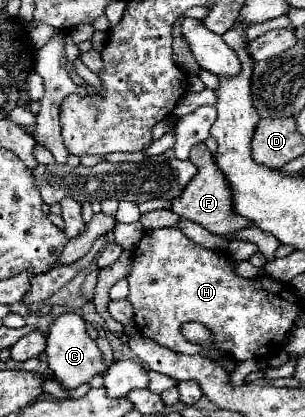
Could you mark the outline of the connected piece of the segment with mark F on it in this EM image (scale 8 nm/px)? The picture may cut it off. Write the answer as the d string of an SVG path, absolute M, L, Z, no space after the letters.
M203 142L195 144L191 148L189 160L197 166L197 174L189 180L189 184L185 186L185 190L181 192L181 196L173 200L173 208L171 210L175 214L179 214L181 218L197 222L203 228L207 228L209 232L213 232L217 236L223 236L223 238L231 238L237 230L247 228L249 226L247 220L243 220L243 216L239 216L239 214L233 212L233 208L231 208L231 192L227 192L223 174L219 172L219 168L215 168L213 156L211 156L211 152L207 150L207 146Z

